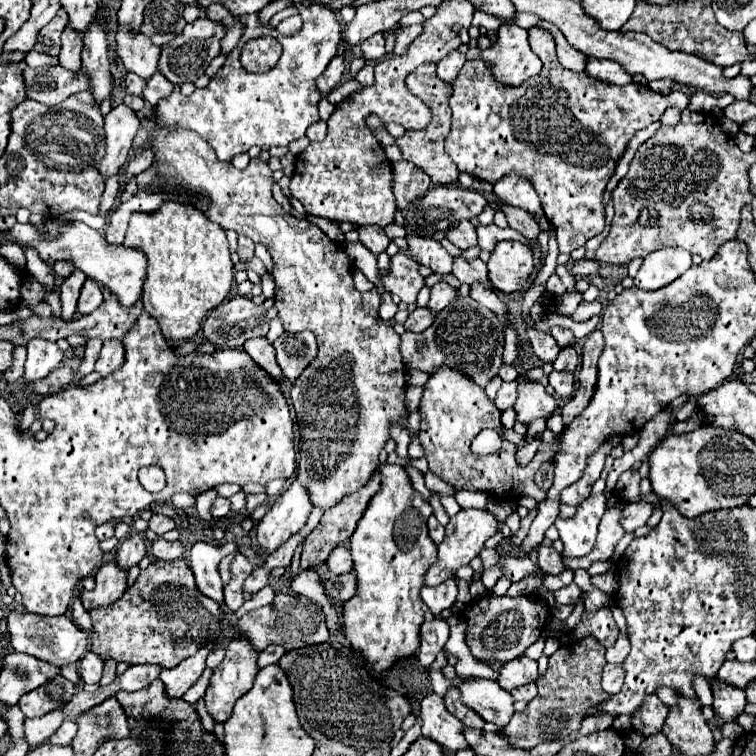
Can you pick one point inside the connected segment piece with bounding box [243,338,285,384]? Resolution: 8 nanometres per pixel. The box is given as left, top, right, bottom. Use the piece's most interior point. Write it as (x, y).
(259, 349)

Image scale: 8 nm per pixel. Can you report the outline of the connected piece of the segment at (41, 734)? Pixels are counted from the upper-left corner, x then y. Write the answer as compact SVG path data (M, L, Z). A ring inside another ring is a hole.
M53 710L41 718L27 718L25 720L25 736L29 746L39 746L47 742L47 738L59 728L59 724L65 720L65 714L61 710Z

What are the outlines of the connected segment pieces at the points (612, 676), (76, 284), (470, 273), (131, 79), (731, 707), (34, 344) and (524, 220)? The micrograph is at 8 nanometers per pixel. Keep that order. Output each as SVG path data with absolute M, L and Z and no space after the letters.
M622 664L605 665L601 677L601 686L607 694L621 692L623 680L625 680L625 672L623 672Z
M75 270L69 278L65 278L61 282L61 292L59 292L59 298L61 298L61 320L71 320L75 316L79 290L81 290L85 280L87 280L87 276L81 274L79 270Z
M455 258L453 264L453 276L461 282L461 284L473 284L477 280L481 280L485 286L489 286L489 278L487 278L487 264L479 258L475 260L465 260L465 258Z
M131 72L125 76L125 84L127 84L127 92L137 94L137 96L141 96L145 88L145 80L141 80L137 74L131 74Z
M717 678L711 680L711 688L713 688L713 698L715 698L713 710L719 718L733 720L743 712L747 700L741 688L733 688L731 684L721 684Z
M33 338L27 344L27 362L23 372L25 384L31 384L35 380L49 376L59 366L61 360L63 360L63 352L55 342Z
M501 198L495 200L499 210L503 210L507 214L507 220L509 220L509 226L513 230L517 230L519 234L523 234L527 240L535 240L537 234L539 234L539 226L535 222L533 216L529 216L529 212L521 210L521 208L513 208L509 204L505 204Z

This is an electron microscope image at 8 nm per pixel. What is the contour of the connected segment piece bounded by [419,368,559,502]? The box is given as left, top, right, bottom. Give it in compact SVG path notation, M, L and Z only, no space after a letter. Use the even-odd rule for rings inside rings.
M439 368L429 376L427 384L423 386L423 396L419 404L421 412L421 430L419 430L419 442L425 448L425 458L429 460L429 470L439 476L443 482L455 486L457 490L479 490L479 492L491 492L499 496L501 500L517 500L521 496L531 496L537 502L545 500L545 490L535 484L533 476L537 468L544 462L553 462L559 450L559 439L554 444L543 442L535 457L525 466L519 468L515 460L517 446L502 436L503 448L491 456L475 456L469 446L471 440L485 428L495 428L499 433L503 432L500 422L499 410L493 404L485 390L473 384L469 376L463 372L457 372L455 368Z

